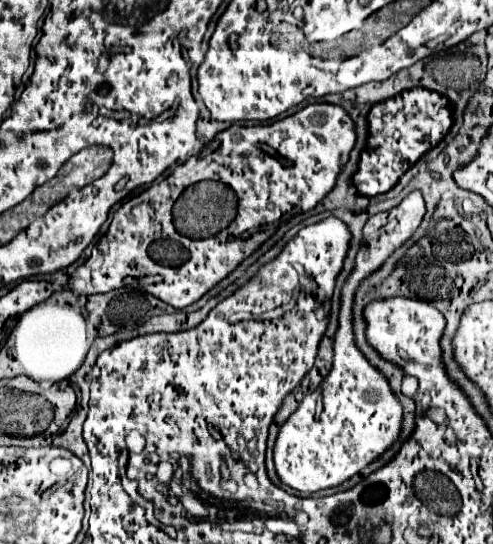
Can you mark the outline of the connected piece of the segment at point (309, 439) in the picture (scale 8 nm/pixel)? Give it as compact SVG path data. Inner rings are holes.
M354 293L342 295L342 307L340 307L340 327L334 339L334 365L328 377L322 381L322 385L304 401L300 407L288 417L284 423L276 447L274 447L274 463L276 473L288 487L304 493L316 493L322 489L336 487L344 481L348 481L352 475L360 473L364 467L368 467L372 461L376 461L388 447L392 447L402 431L402 405L400 399L394 395L386 375L372 367L368 359L362 355L362 351L356 349L354 343L354 327L352 327L352 305L354 305Z

